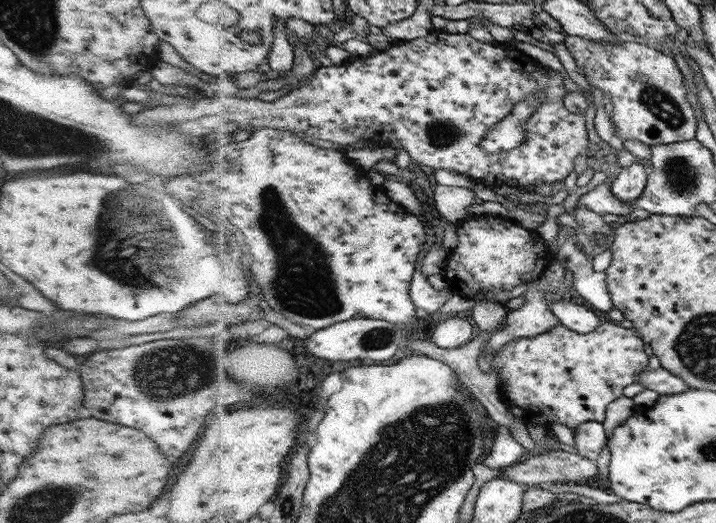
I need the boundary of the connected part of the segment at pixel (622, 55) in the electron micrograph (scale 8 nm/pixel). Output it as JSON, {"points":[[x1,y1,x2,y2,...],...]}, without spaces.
{"points":[[567,36,563,42,577,66,584,68,584,78,592,90,598,88,602,92,610,119,623,141,638,140,648,146,657,146,694,139,694,110,686,100,682,74,673,57,627,40,624,44,602,44]]}

